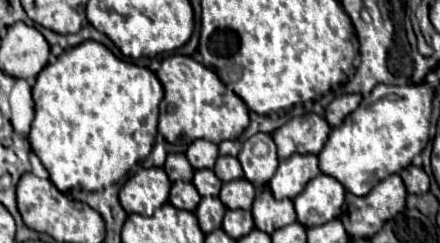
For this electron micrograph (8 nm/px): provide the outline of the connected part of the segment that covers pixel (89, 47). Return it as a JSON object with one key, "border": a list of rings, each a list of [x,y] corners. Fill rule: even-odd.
{"border":[[[96,40],[68,48],[54,64],[44,66],[32,94],[36,118],[28,142],[60,192],[116,184],[154,146],[158,104],[164,98],[160,80],[152,70],[120,60]]]}

